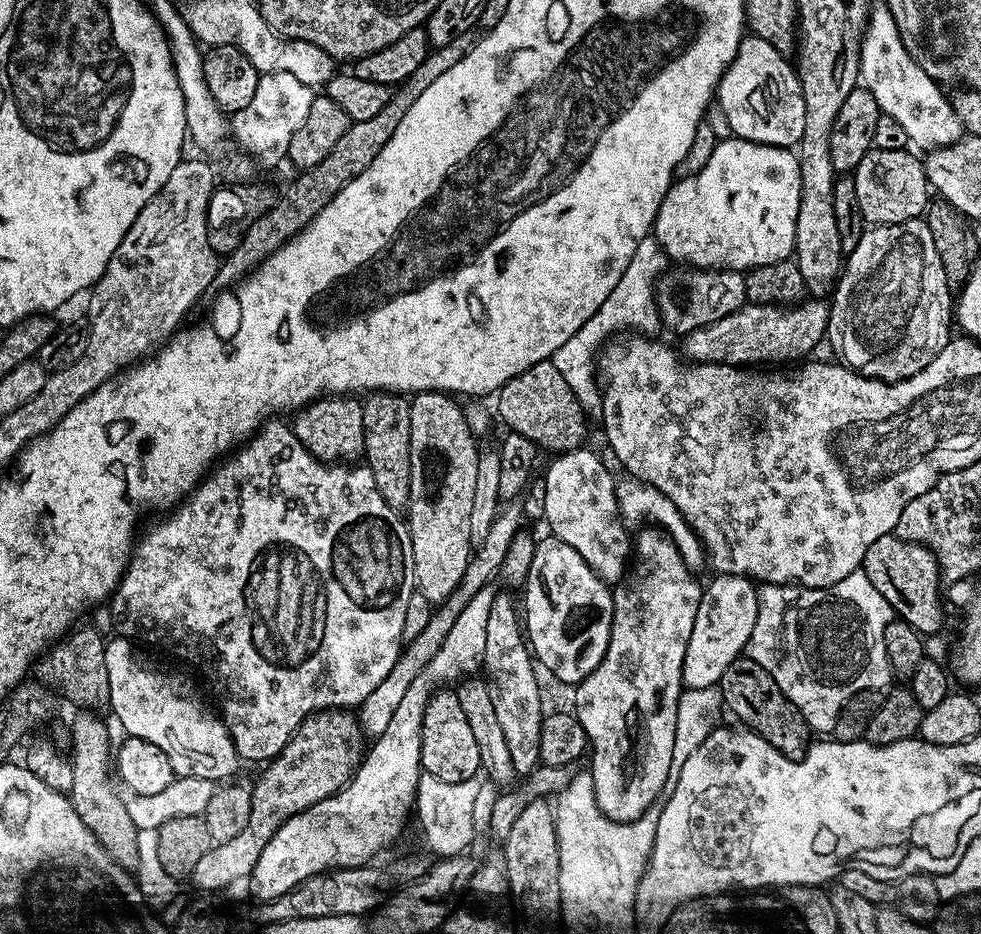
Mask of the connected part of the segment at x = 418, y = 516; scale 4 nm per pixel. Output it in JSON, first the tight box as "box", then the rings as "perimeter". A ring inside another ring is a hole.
{"box":[406,392,481,606],"perimeter":[[[418,392],[411,397],[408,406],[408,413],[410,414],[410,498],[406,509],[406,523],[410,534],[410,542],[412,543],[412,553],[414,554],[416,588],[433,606],[444,603],[451,592],[459,586],[462,576],[466,573],[469,557],[472,556],[474,551],[470,538],[470,510],[473,509],[474,486],[477,485],[478,462],[481,453],[478,449],[476,450],[477,437],[474,435],[471,426],[468,425],[465,409],[460,409],[452,400],[455,399],[446,392]]]}

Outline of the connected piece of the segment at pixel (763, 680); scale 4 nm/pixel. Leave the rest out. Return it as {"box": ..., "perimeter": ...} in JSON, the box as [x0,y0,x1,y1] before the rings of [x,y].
{"box":[718,654,810,758],"perimeter":[[[741,654],[734,662],[730,662],[730,666],[726,666],[726,674],[722,674],[718,687],[723,707],[727,711],[729,708],[740,719],[737,721],[743,727],[766,738],[766,742],[770,742],[770,746],[778,749],[783,756],[796,758],[807,749],[810,743],[810,729],[804,720],[804,715],[793,706],[790,698],[786,698],[782,694],[782,690],[778,690],[774,678],[770,678],[770,674],[766,674],[766,670],[762,670],[762,666],[758,666],[758,662],[751,660],[748,655]]]}

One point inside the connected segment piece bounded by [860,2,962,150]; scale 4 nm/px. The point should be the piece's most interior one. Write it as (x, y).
(904, 91)

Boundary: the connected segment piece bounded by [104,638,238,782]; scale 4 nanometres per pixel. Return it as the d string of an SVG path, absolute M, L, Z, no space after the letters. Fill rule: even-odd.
M127 638L115 639L109 639L104 645L106 674L110 678L108 708L125 728L125 733L158 746L158 750L166 754L177 777L193 776L215 782L231 777L228 775L238 765L236 747L223 719L213 709L213 713L208 709L195 682L184 672L163 668L133 641Z

